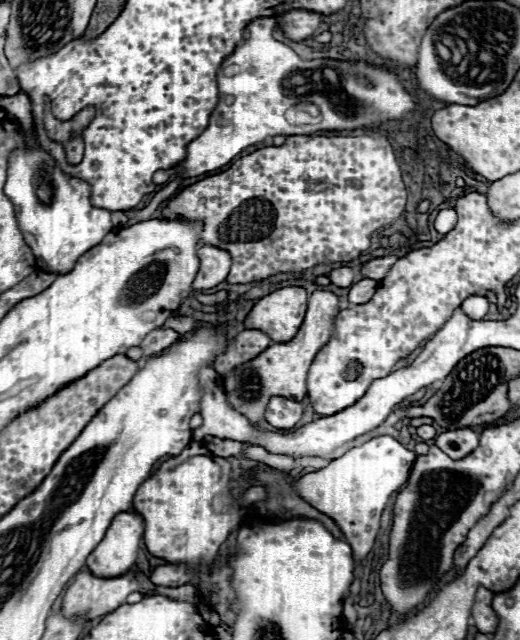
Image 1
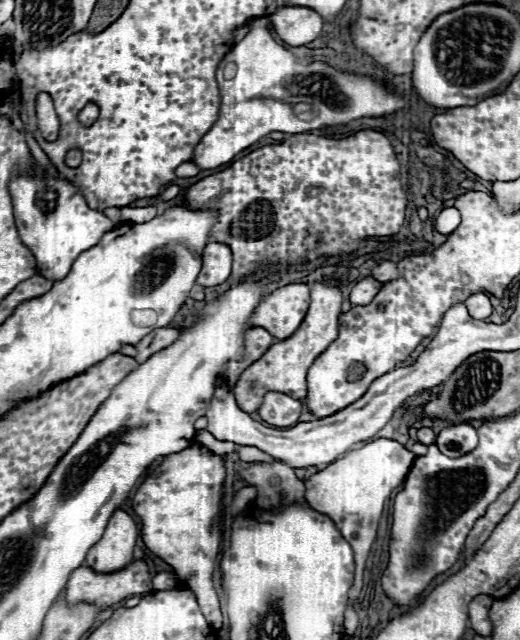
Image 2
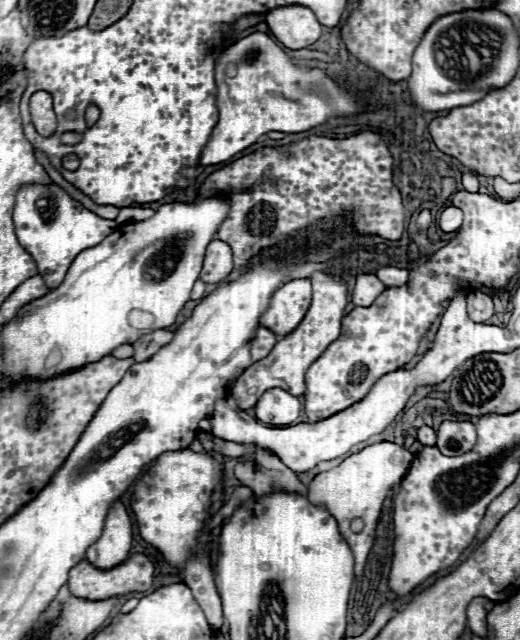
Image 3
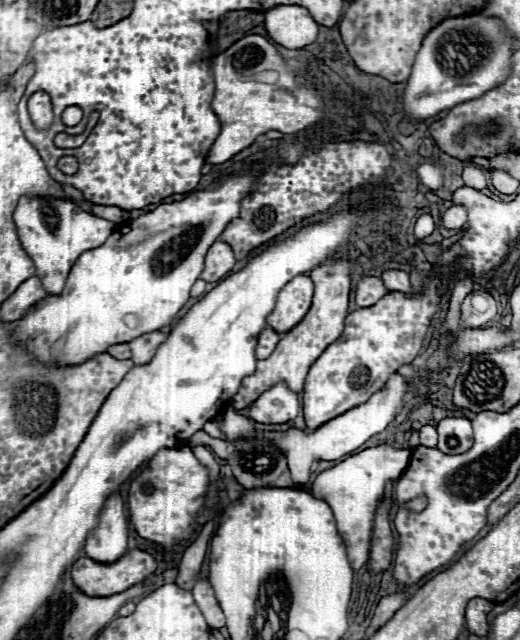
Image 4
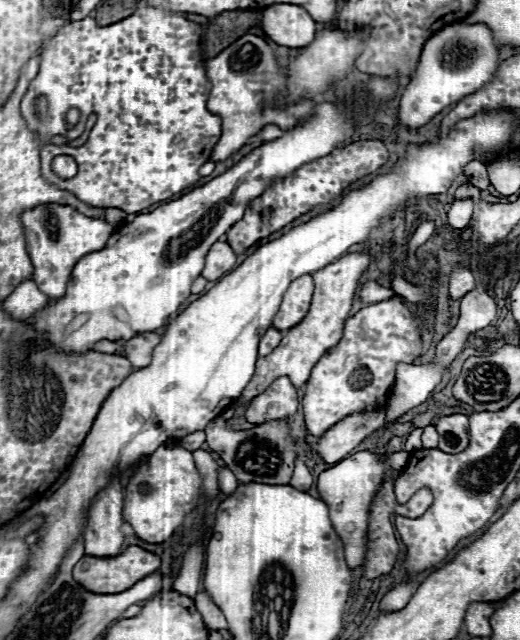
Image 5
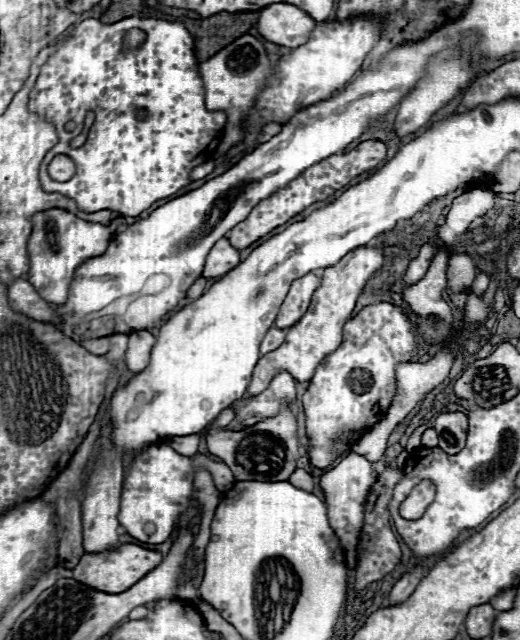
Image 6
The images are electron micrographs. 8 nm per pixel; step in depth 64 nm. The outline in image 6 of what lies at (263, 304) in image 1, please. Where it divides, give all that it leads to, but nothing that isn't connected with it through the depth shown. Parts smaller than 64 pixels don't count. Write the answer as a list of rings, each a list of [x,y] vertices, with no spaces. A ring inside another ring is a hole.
[[[306,274],[302,278],[296,278],[290,286],[288,296],[284,298],[278,318],[276,318],[276,326],[278,328],[288,328],[292,324],[296,324],[308,310],[308,304],[312,300],[312,294],[318,290],[320,286],[320,278],[316,274]]]

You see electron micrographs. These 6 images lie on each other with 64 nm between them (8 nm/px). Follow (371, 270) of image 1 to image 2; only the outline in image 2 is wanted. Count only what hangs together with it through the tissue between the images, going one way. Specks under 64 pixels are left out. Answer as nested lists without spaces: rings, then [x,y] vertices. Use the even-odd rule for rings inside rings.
[[[382,262],[382,264],[378,264],[378,266],[372,268],[372,276],[376,280],[380,280],[382,284],[386,284],[386,282],[392,282],[392,280],[400,278],[400,272],[398,272],[398,268],[396,268],[394,262]]]

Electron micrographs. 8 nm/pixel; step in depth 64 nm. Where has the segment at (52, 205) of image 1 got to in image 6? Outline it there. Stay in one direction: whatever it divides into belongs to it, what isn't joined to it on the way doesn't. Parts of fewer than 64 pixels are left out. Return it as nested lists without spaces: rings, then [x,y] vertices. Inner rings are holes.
[[[52,208],[48,212],[40,212],[32,218],[32,236],[28,240],[28,254],[30,254],[30,270],[28,282],[38,290],[38,294],[54,306],[66,304],[68,286],[74,278],[76,268],[94,256],[102,256],[112,240],[112,232],[108,226],[92,224],[86,220],[76,218],[70,212],[60,208]]]

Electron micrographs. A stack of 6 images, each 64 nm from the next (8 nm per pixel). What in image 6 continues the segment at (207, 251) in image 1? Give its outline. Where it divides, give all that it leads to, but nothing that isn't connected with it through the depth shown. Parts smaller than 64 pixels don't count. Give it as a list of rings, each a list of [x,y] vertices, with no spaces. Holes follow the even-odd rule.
[[[222,236],[212,246],[212,250],[206,258],[206,266],[204,266],[202,276],[204,278],[218,278],[218,276],[224,276],[228,270],[232,270],[238,264],[240,264],[240,252],[230,244],[230,240],[226,236]]]

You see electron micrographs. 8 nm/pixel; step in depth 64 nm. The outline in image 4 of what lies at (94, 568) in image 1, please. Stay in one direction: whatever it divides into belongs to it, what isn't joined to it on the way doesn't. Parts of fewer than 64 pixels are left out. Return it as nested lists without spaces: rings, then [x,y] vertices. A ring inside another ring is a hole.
[[[118,492],[110,494],[98,514],[98,526],[90,532],[84,544],[86,556],[92,560],[118,560],[128,548],[128,530],[124,502]]]

